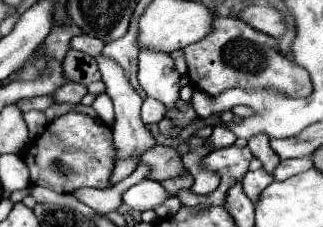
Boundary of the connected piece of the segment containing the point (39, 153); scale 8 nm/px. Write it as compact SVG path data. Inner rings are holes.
M67 113L51 121L39 139L35 139L23 153L23 161L31 171L31 183L47 187L57 193L73 193L81 187L105 189L115 167L113 131L83 113Z

